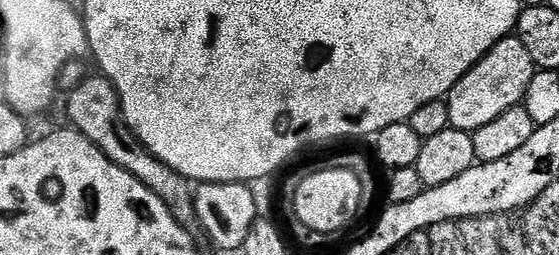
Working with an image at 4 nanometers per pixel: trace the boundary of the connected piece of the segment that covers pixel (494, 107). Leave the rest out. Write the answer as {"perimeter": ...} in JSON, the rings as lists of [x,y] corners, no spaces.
{"perimeter":[[[517,35],[505,37],[459,79],[456,87],[452,87],[452,91],[445,98],[450,128],[462,129],[473,135],[480,127],[492,123],[492,119],[504,115],[504,111],[523,104],[528,83],[532,83],[535,72],[532,55],[528,55],[524,43],[520,43]]]}

